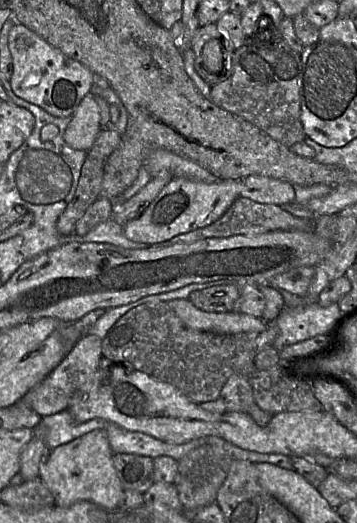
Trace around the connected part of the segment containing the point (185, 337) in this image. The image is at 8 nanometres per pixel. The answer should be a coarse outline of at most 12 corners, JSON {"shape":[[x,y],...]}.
{"shape":[[168,301],[141,304],[103,338],[102,354],[220,398],[234,374],[254,398],[256,332],[191,329]]}

